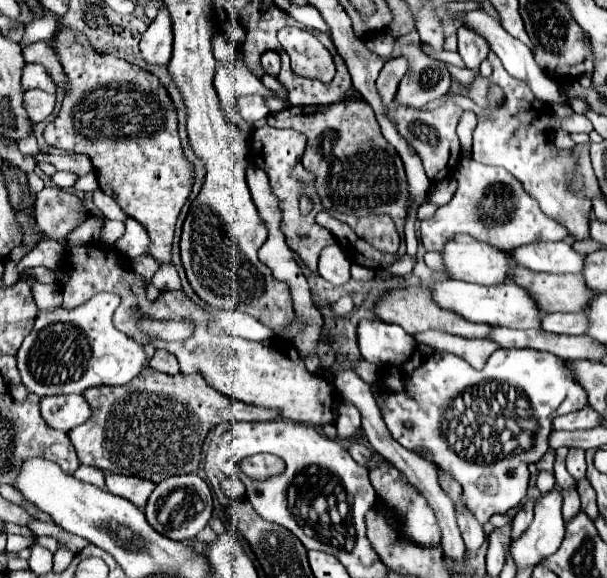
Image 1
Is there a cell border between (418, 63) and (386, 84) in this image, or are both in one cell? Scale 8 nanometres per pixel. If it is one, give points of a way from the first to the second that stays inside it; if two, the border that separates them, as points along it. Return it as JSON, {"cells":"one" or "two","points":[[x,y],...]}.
{"cells":"two","points":[[395,103],[395,95],[397,94],[399,83],[409,70],[408,62],[401,56]]}

